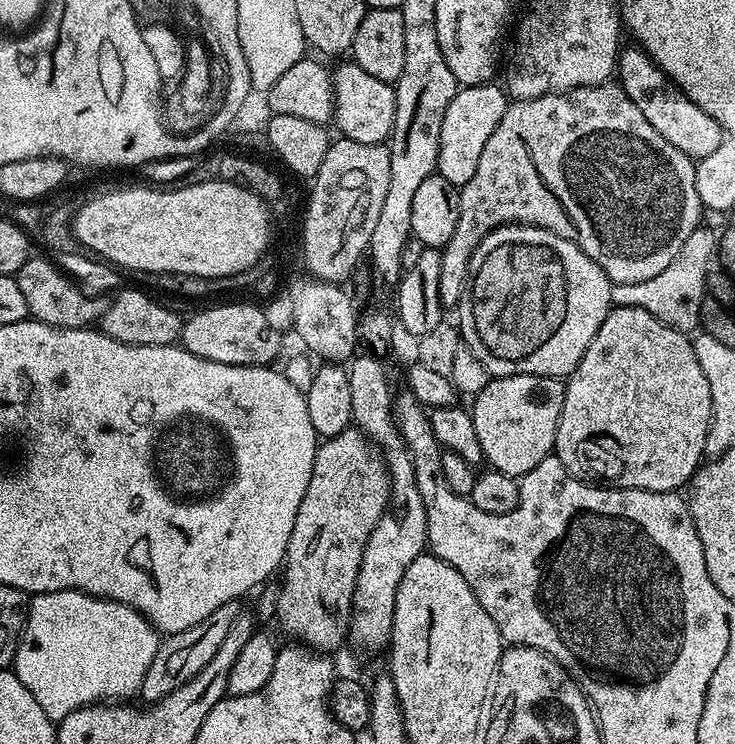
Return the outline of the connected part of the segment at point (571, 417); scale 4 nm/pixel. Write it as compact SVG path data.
M613 307L606 322L598 326L598 334L594 334L594 342L586 346L586 354L578 362L578 366L567 377L564 384L564 401L562 414L556 431L556 447L554 455L566 466L571 476L585 482L595 482L600 486L613 488L641 488L651 492L674 492L684 487L695 476L697 468L705 459L706 434L712 421L712 399L710 398L710 382L706 382L706 374L702 374L702 366L698 366L698 358L692 349L692 340L678 329L664 325L653 314L638 308Z

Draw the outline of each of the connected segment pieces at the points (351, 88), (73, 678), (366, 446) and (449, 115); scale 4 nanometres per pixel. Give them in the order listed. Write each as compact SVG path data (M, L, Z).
M347 62L334 68L332 89L334 90L335 127L340 127L339 135L345 140L383 144L391 137L396 114L396 89L391 84L382 82L382 78L373 78L366 74L362 66Z
M41 592L35 597L36 600L27 605L26 608L26 631L21 635L18 649L18 675L22 686L30 690L38 698L38 702L43 704L47 712L50 713L53 721L58 722L66 718L68 712L73 712L77 706L87 706L89 704L99 704L102 698L128 698L124 696L133 695L134 690L139 689L140 679L146 674L148 664L154 662L154 654L158 647L158 633L155 626L149 624L145 616L133 608L125 608L122 602L117 600L105 600L103 598L93 598L89 592Z
M350 426L342 430L342 434L327 437L317 447L312 477L306 486L306 494L302 494L302 506L298 506L294 530L290 530L290 542L282 565L284 584L279 585L280 597L276 603L276 620L296 639L293 641L321 654L332 654L340 643L348 640L354 586L358 582L362 554L374 526L378 526L378 518L382 518L388 507L391 492L392 482L388 479L383 455L378 454L372 441L359 428Z
M496 82L487 84L470 84L461 87L450 98L450 106L446 106L446 118L442 118L442 138L438 138L438 162L436 172L446 182L454 185L470 182L474 169L478 166L478 157L490 134L494 134L494 126L502 122L502 114L506 114L510 97L503 87Z

